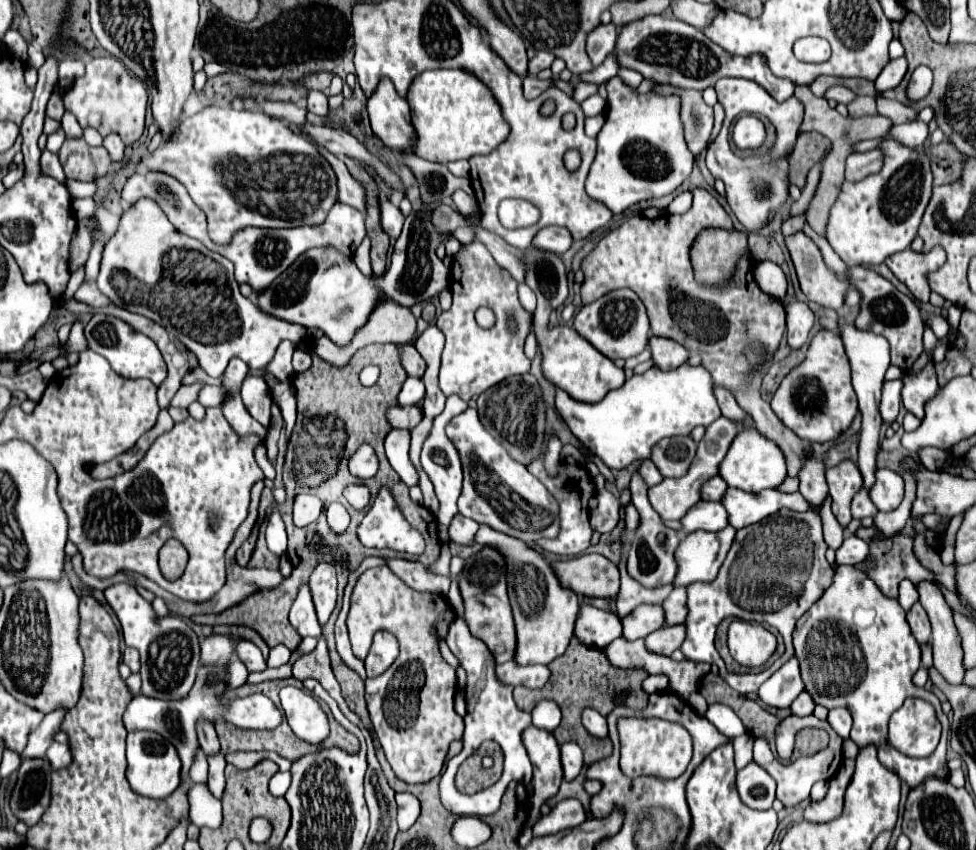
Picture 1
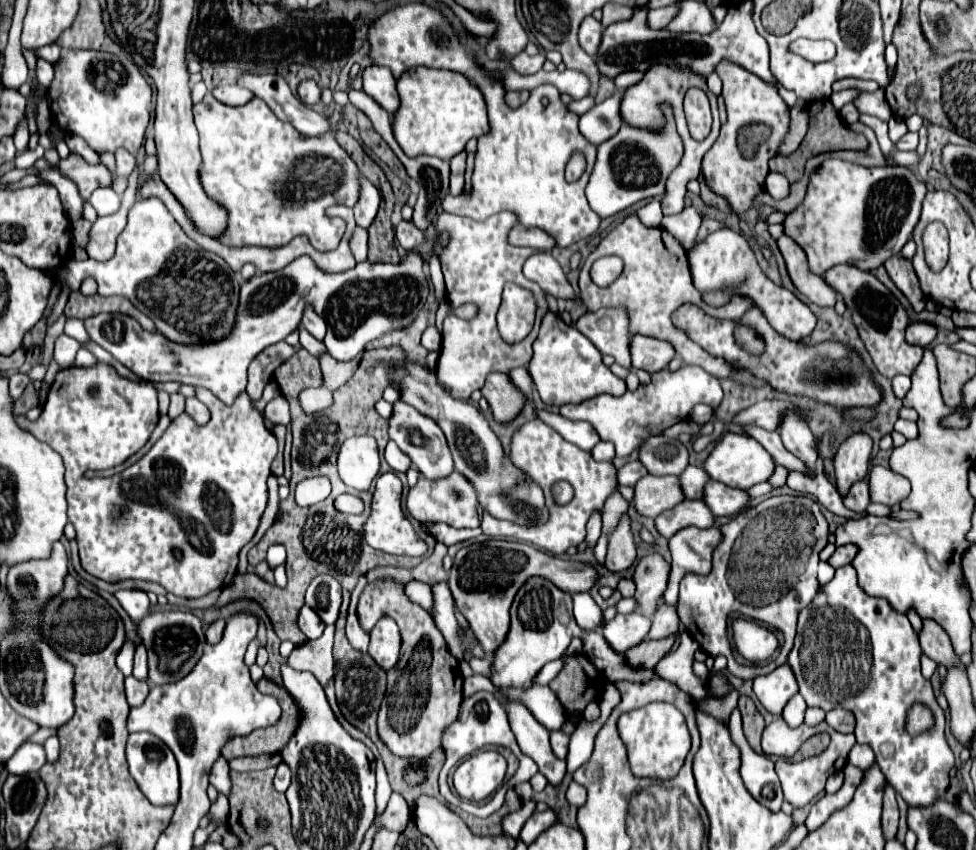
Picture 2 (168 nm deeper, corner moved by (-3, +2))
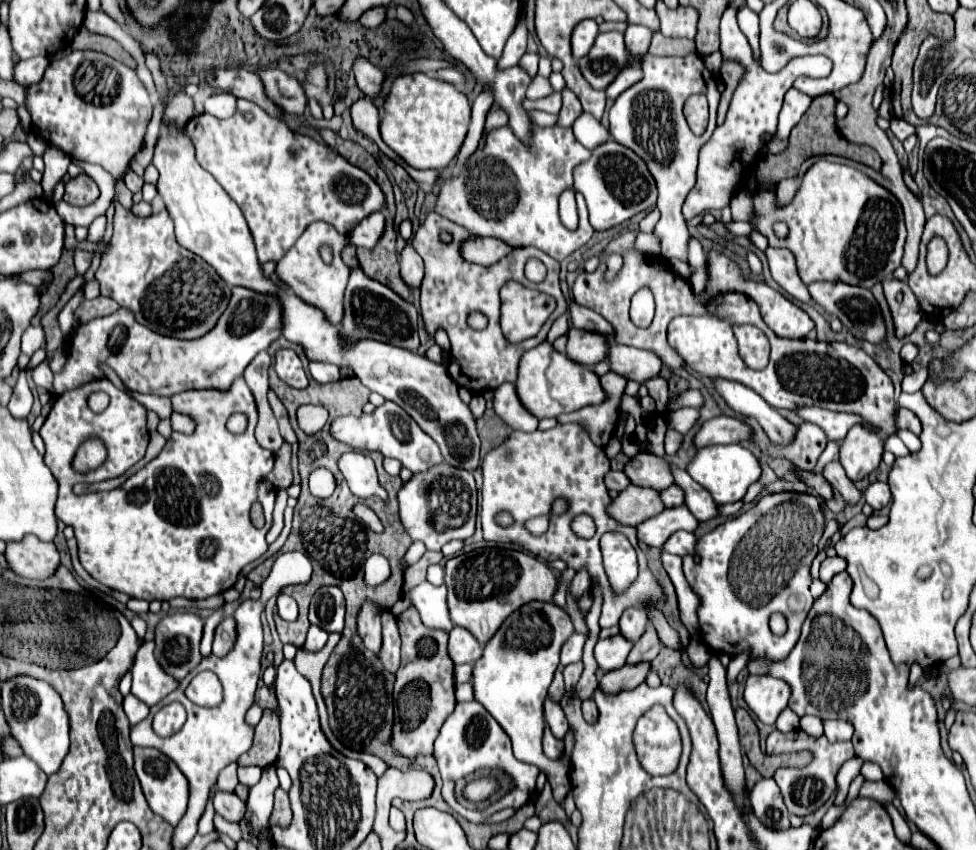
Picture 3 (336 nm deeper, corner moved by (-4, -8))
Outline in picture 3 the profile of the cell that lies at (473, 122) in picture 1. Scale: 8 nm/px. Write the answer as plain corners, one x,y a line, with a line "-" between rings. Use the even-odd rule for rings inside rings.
422,72
402,74
394,78
384,100
384,116
380,120
382,140
412,168
446,168
458,154
470,124
468,98
452,84
430,78

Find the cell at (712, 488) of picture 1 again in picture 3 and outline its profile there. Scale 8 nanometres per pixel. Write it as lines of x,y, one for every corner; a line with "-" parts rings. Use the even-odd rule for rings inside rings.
670,486
660,492
660,500
662,500
664,508
680,506
680,504
684,504
684,492
680,492
680,488
676,488
676,486

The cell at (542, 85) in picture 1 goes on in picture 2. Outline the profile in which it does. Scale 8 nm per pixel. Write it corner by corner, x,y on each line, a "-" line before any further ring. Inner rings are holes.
515,90
515,92
507,92
507,104
517,108
521,104
525,104
529,98
529,92
527,90

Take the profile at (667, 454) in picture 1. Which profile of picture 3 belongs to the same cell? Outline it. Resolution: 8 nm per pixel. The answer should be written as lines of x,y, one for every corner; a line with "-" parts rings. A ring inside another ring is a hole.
640,452
634,458
630,458
624,466
624,474
634,486
644,486
652,490
664,490
672,486
672,474
668,472
668,462
648,452

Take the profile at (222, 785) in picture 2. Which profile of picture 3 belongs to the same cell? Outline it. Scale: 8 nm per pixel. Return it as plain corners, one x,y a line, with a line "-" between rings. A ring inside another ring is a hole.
216,790
214,808
228,822
240,822
246,812
246,804
234,792
220,792
220,790

